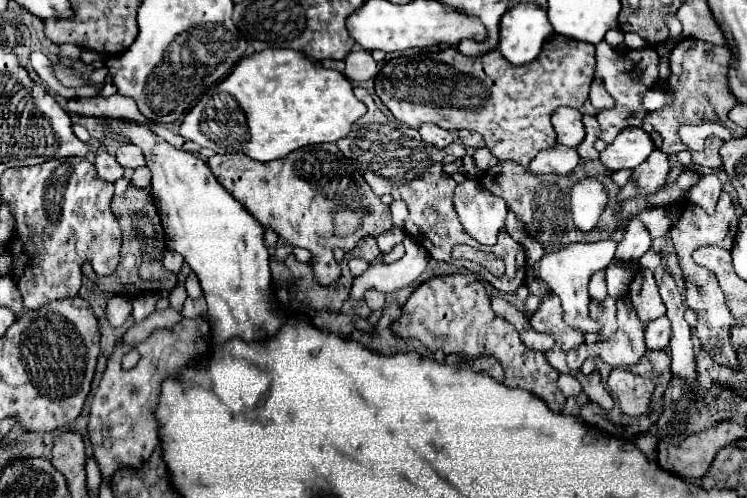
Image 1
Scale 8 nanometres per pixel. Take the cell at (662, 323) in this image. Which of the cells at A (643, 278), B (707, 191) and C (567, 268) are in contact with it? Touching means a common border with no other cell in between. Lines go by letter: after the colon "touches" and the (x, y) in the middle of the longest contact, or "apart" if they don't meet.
A: touches (655, 318)
B: apart
C: apart

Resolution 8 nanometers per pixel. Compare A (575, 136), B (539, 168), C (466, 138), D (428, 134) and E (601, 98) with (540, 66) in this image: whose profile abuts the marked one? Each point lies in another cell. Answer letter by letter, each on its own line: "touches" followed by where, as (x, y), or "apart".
A: touches (553, 114)
B: touches (538, 153)
C: touches (476, 132)
D: touches (435, 124)
E: touches (589, 89)

